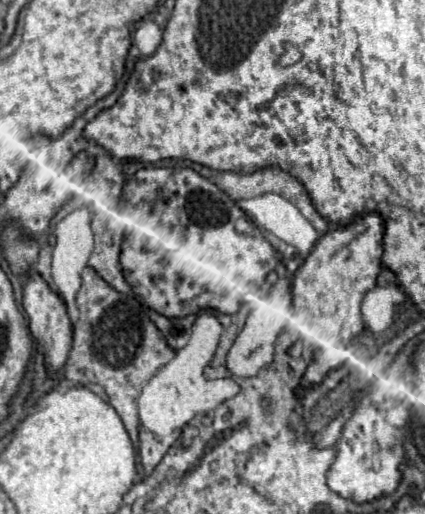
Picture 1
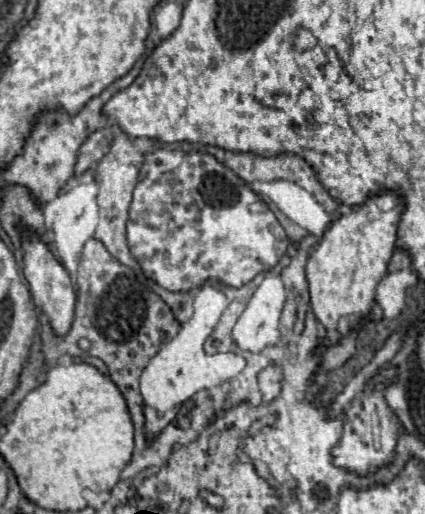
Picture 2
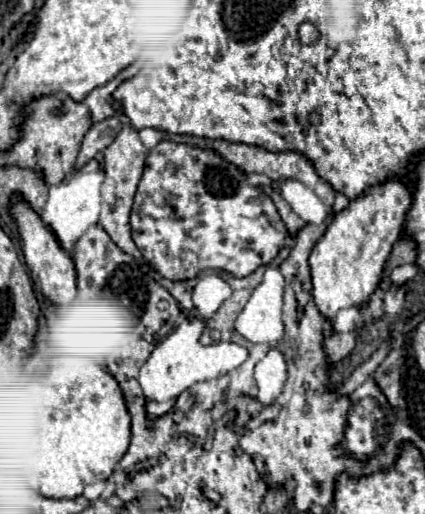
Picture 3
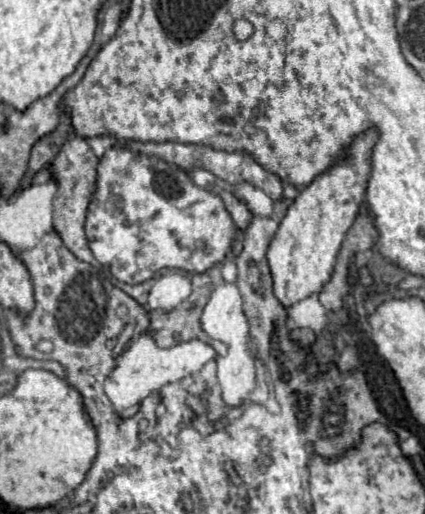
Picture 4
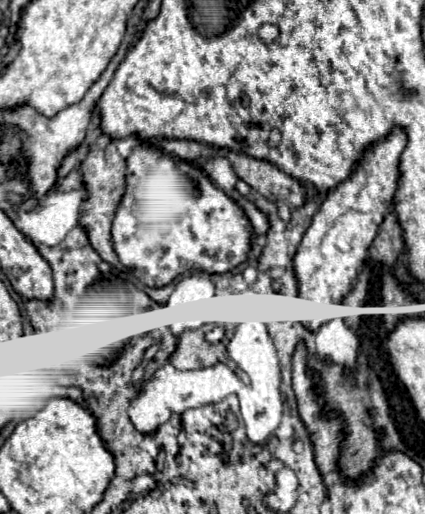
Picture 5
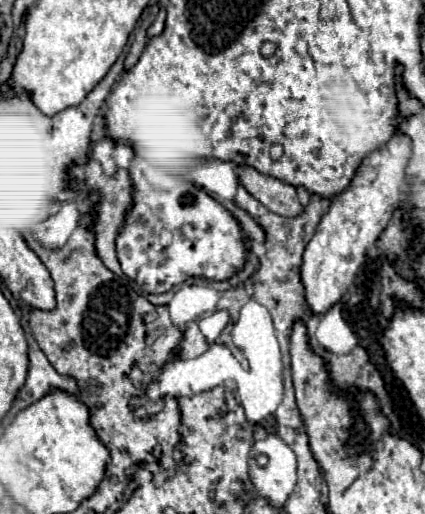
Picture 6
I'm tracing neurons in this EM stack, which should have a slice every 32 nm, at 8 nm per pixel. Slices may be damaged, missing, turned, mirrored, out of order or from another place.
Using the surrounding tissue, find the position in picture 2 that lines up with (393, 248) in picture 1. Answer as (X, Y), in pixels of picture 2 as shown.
(407, 234)

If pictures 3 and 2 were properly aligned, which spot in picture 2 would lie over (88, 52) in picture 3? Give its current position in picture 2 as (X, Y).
(83, 62)

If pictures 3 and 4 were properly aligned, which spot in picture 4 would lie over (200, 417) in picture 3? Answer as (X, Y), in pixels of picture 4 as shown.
(167, 420)

